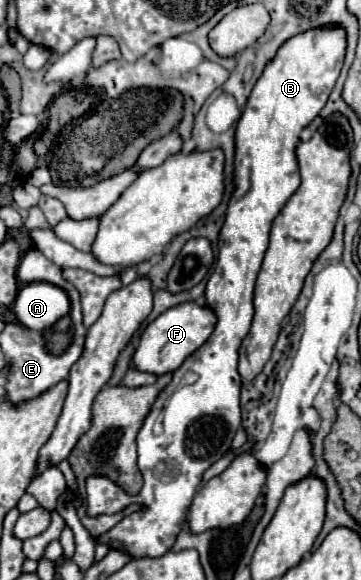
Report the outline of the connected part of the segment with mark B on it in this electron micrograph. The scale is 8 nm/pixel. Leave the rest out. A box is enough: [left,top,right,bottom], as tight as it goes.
[87,29,345,559]

